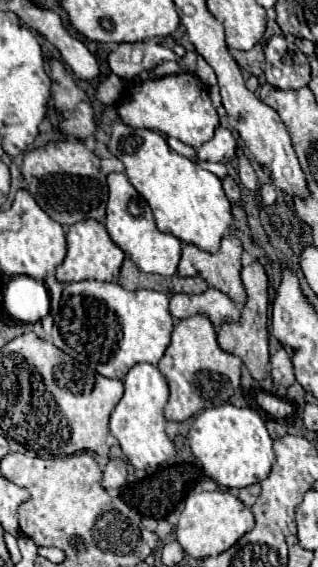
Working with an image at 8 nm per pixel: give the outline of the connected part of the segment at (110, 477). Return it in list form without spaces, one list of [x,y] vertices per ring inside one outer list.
[[[112,459],[104,469],[102,487],[106,490],[116,490],[126,485],[126,477],[128,477],[128,471],[126,471],[124,459]]]

